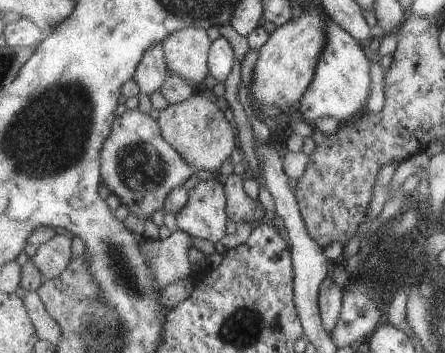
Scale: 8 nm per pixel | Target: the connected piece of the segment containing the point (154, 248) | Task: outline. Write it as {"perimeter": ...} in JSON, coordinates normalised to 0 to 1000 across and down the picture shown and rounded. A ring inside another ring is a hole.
{"perimeter":[[[400,649],[375,677],[348,680],[321,669],[315,697],[342,748],[360,822],[369,822],[382,805],[422,790],[436,768],[427,725],[427,708],[440,703],[434,671],[409,649]]]}

